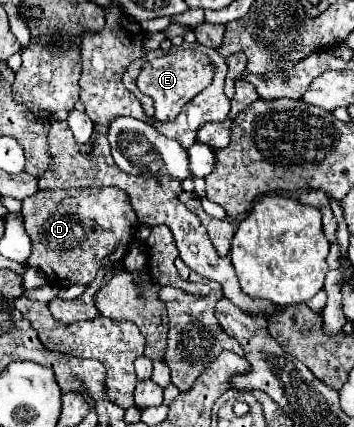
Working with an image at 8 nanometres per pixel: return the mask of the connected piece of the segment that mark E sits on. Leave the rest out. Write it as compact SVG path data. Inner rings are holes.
M178 49L148 61L138 75L138 89L154 99L154 109L156 109L154 119L164 123L164 121L173 121L194 95L198 95L206 85L210 85L212 75L214 67L210 67L208 55L196 49Z

